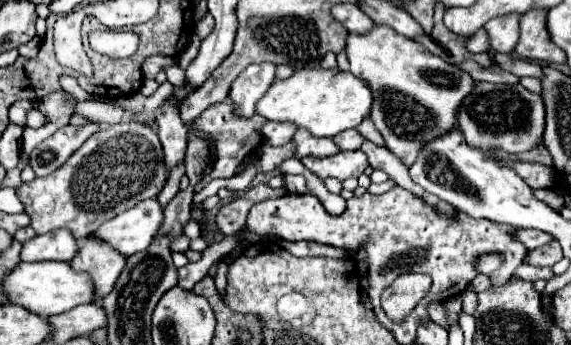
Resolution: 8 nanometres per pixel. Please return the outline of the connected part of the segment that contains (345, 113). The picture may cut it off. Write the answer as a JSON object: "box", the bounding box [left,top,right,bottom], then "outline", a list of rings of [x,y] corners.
{"box":[256,69,372,137],"outline":[[[298,69],[284,81],[274,81],[266,95],[256,103],[256,113],[270,121],[292,121],[298,127],[308,129],[316,137],[334,137],[340,131],[358,127],[370,117],[372,93],[366,81],[354,77],[348,71],[334,69]]]}

